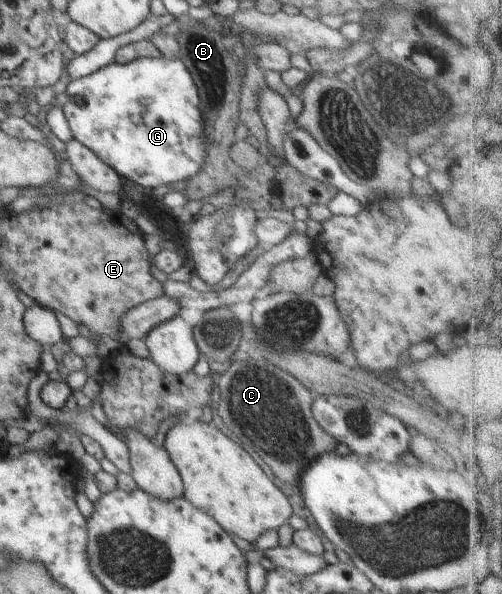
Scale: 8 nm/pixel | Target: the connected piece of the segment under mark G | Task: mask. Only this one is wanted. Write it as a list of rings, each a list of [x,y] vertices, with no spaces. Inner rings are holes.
[[[142,57],[126,64],[115,61],[87,77],[70,81],[66,87],[69,101],[63,105],[69,129],[79,143],[89,147],[103,163],[111,165],[120,176],[153,189],[178,181],[187,181],[202,171],[207,159],[210,137],[203,131],[201,99],[197,85],[185,63],[177,59]]]

